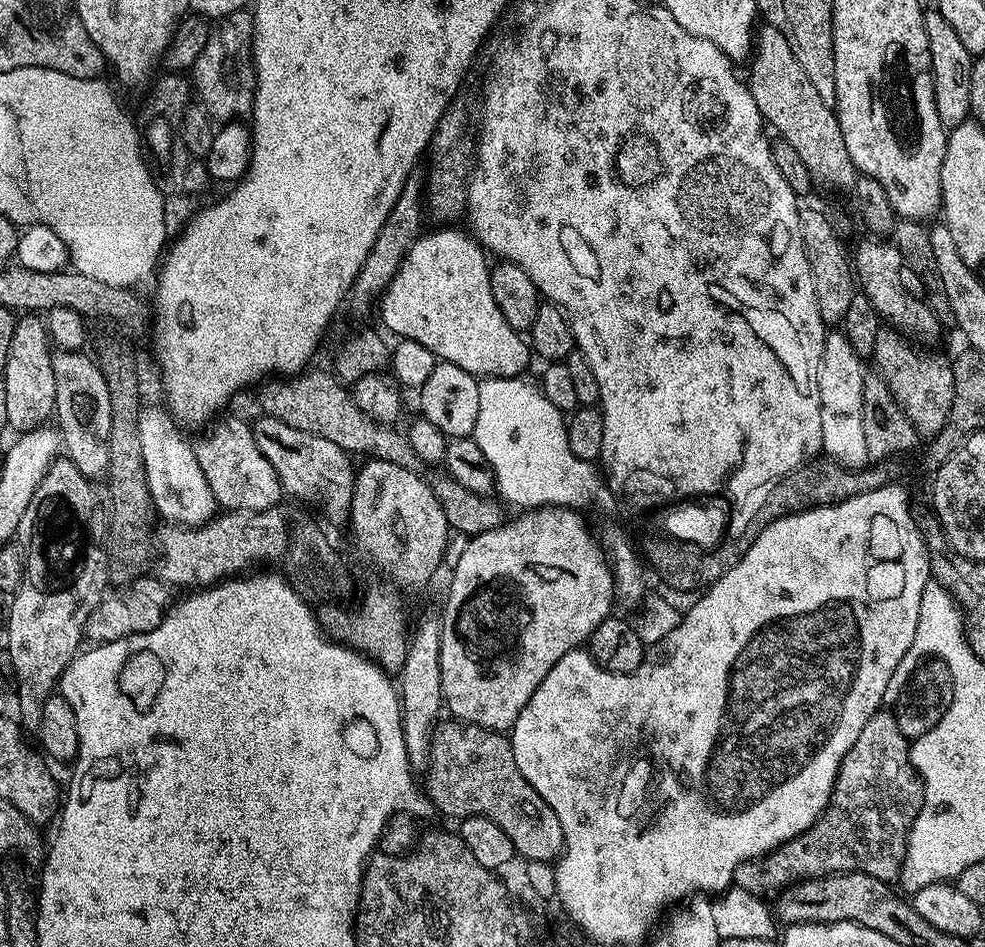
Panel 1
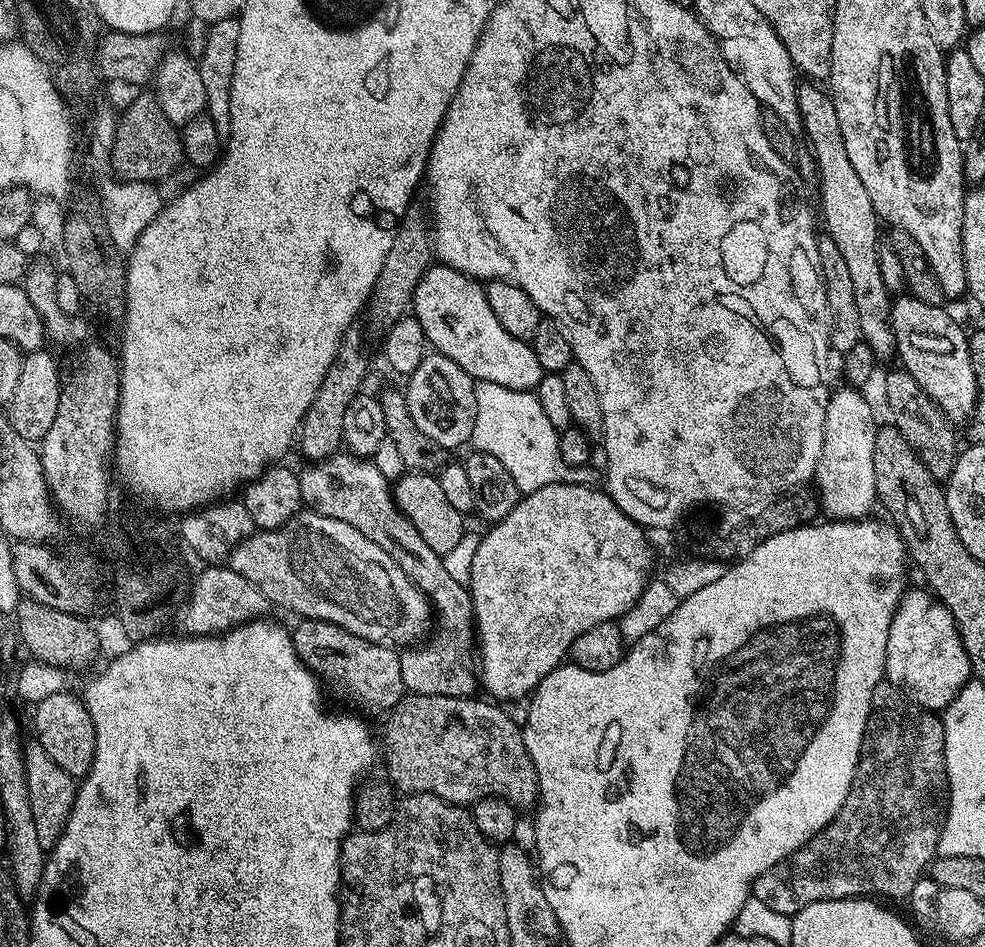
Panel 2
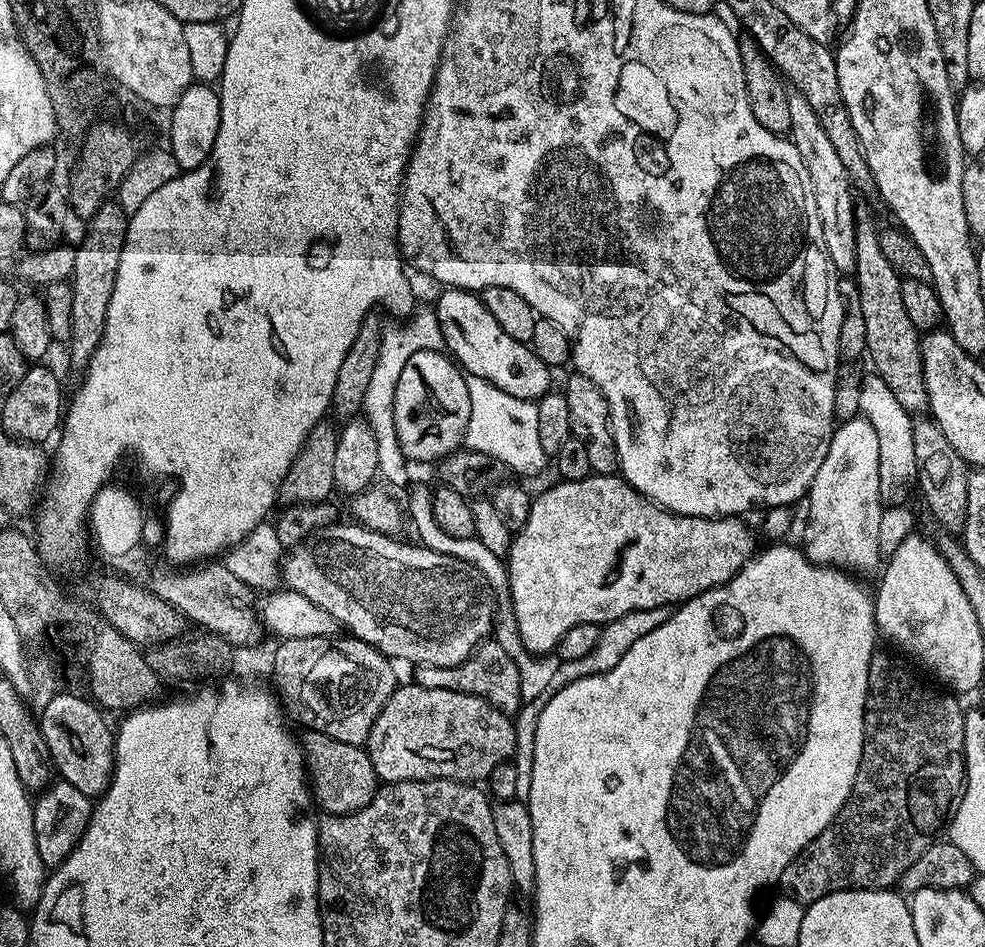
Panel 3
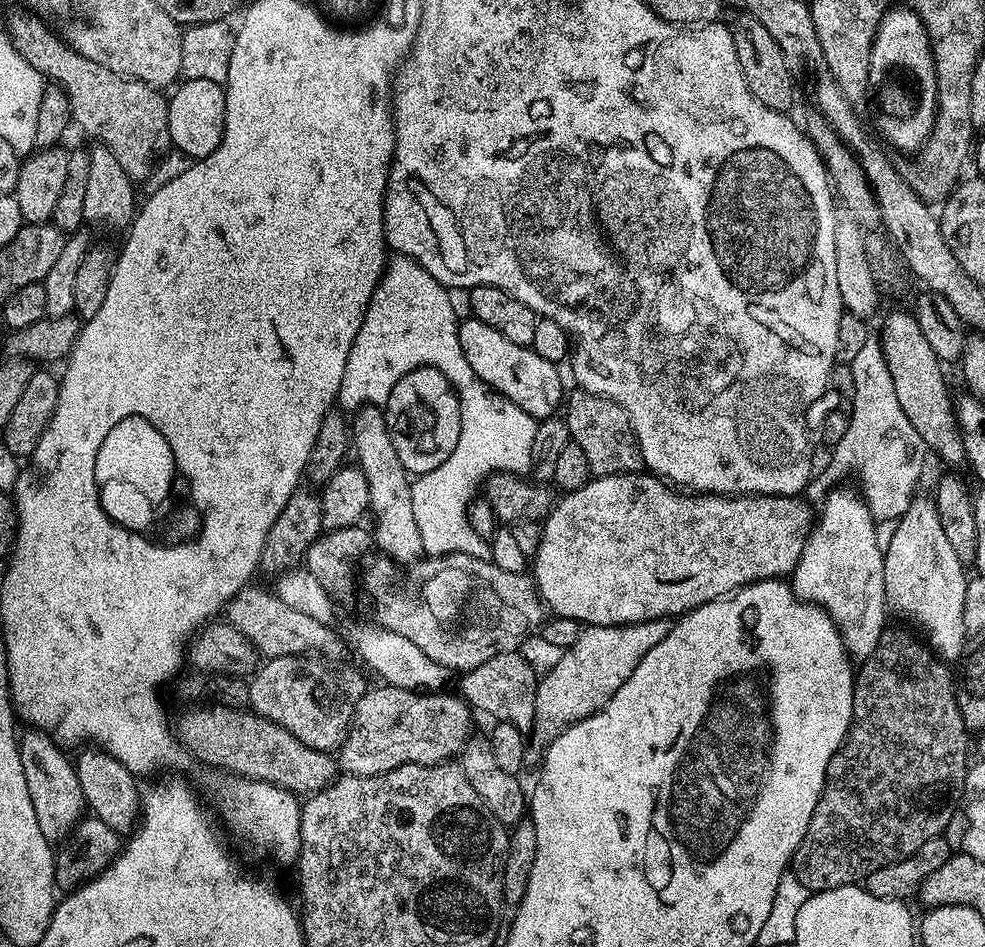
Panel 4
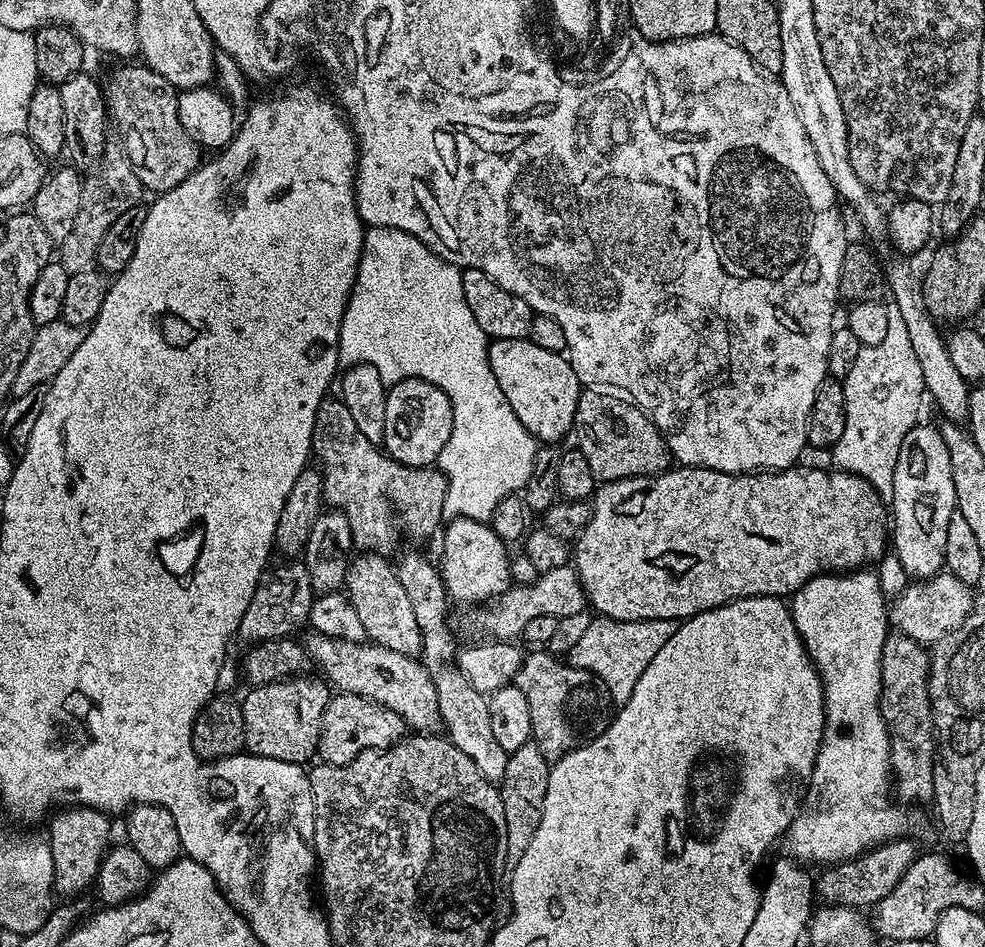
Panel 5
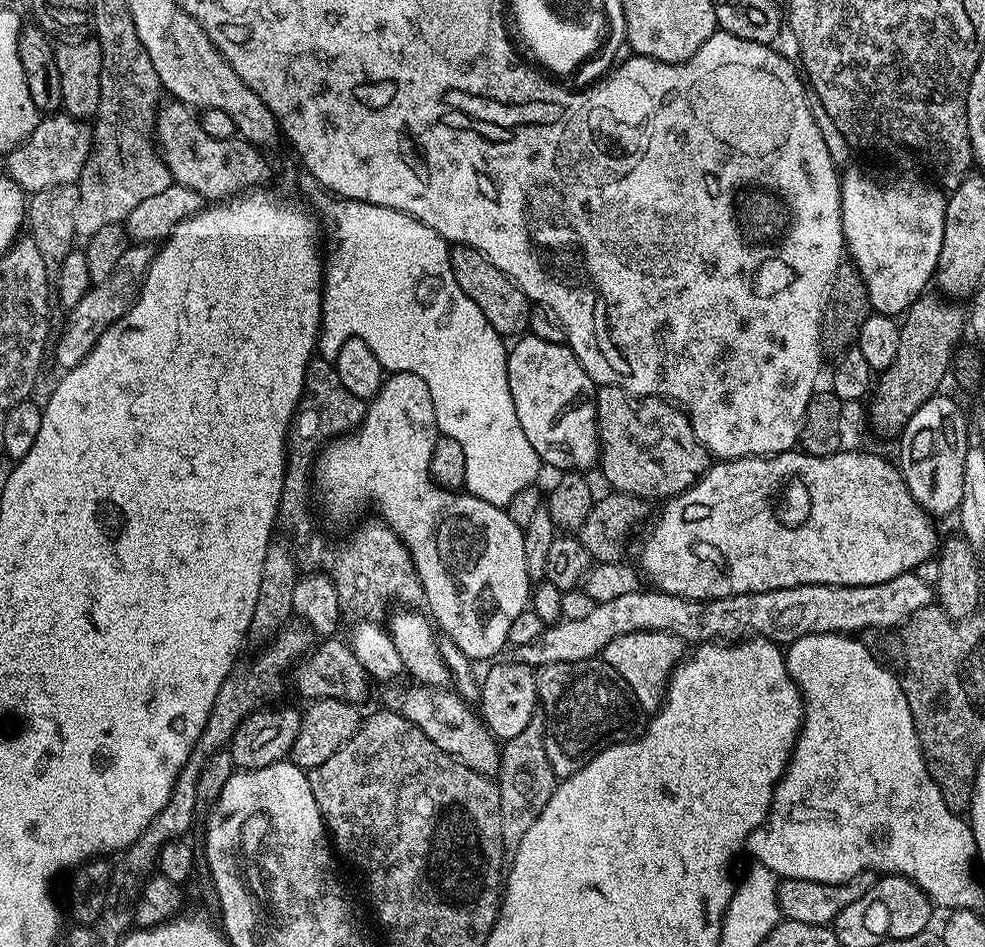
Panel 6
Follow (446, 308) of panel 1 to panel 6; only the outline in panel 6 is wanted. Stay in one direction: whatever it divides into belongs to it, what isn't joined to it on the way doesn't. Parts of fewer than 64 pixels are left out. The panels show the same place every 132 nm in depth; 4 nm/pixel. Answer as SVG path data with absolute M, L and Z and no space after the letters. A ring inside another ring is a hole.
M525 334L515 341L516 345L508 348L508 381L510 382L510 398L514 398L514 410L518 414L518 422L522 422L522 430L530 446L538 454L545 465L559 470L588 470L600 458L600 439L596 433L596 389L590 374L578 362L567 343L551 344L542 342L542 338Z

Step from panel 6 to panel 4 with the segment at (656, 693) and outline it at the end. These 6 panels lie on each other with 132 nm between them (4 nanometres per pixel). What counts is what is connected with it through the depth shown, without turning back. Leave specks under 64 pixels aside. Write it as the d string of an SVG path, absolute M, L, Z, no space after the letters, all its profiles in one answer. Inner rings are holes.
M664 617L638 624L583 627L578 641L566 648L545 676L543 673L537 681L534 718L527 741L527 761L537 761L552 740L564 733L566 728L603 709L623 682L630 678L638 662L670 634L672 625L673 621Z

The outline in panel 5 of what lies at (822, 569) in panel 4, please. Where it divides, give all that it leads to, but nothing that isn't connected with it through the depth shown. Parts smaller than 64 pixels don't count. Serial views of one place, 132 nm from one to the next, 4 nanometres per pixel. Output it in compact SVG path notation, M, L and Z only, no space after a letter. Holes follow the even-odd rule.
M849 570L839 574L821 574L807 580L790 597L792 621L804 643L804 649L820 673L824 687L824 733L818 746L811 777L802 793L803 807L797 811L784 833L787 855L805 865L831 866L845 860L855 860L878 844L899 840L909 835L916 816L907 812L895 799L888 797L894 788L892 747L888 727L880 713L880 663L882 646L890 625L884 592L872 570Z

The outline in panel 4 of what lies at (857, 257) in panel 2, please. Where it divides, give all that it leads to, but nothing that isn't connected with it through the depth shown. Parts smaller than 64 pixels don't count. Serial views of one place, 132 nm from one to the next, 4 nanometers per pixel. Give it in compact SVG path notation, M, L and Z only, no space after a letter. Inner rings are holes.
M892 312L884 320L884 329L878 332L886 364L893 378L895 393L902 411L910 420L925 449L941 456L948 464L965 463L964 443L960 424L956 420L956 405L948 394L948 384L944 381L941 360L935 356L928 342L919 330L915 315L908 312Z

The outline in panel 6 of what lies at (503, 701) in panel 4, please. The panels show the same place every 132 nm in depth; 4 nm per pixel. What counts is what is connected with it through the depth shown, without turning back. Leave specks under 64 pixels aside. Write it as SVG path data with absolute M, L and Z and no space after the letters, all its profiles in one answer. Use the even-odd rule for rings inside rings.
M600 658L546 664L536 672L536 698L546 726L546 755L556 777L578 774L606 746L604 731L627 722L629 697L616 696L616 688L624 687L621 674Z

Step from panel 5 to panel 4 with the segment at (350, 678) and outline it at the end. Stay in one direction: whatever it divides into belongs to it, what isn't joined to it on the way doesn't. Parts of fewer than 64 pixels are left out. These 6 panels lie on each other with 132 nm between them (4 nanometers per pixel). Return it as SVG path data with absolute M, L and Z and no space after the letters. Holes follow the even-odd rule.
M249 586L241 590L226 609L227 623L233 624L255 646L261 657L273 656L306 656L315 654L320 658L328 658L332 648L342 644L341 637L331 631L329 625L314 622L314 618L286 606L282 598L276 596L275 591Z

